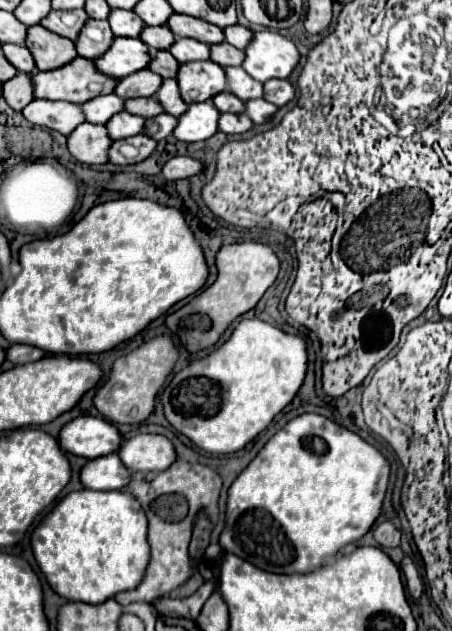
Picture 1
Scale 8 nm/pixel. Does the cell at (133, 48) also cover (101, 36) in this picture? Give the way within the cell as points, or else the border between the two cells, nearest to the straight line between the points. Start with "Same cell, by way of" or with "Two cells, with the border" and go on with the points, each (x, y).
Two cells, with the border (94, 60), (99, 59), (102, 55), (104, 55), (104, 53), (111, 47), (111, 44), (114, 42), (115, 36)

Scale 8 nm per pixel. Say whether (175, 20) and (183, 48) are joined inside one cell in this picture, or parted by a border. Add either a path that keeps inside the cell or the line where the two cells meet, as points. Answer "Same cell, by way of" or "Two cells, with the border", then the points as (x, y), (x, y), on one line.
Two cells, with the border (175, 36), (197, 39), (198, 41), (202, 41), (202, 43), (207, 43), (211, 46)

